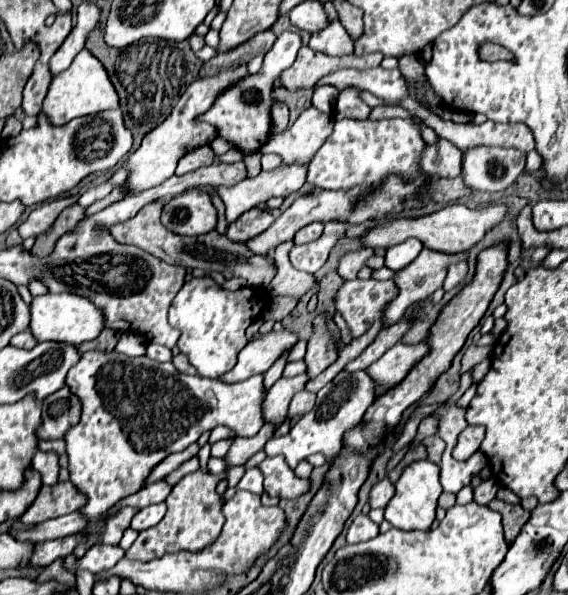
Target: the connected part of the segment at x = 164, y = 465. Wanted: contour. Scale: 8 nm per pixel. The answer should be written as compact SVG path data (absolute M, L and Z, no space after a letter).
M194 442L194 444L190 444L184 452L176 452L176 454L172 454L172 456L166 456L166 460L162 460L162 462L152 470L152 476L148 478L148 484L150 484L150 482L160 482L160 480L164 480L164 476L168 476L170 472L174 472L182 462L194 458L196 452L198 452L198 448L200 448L200 446Z

